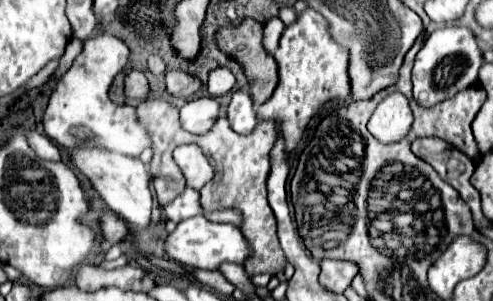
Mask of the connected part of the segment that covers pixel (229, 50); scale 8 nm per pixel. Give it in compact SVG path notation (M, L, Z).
M247 17L237 27L219 27L217 29L217 47L221 47L221 51L225 55L229 55L231 59L235 59L241 65L241 69L249 81L249 95L253 95L253 101L257 105L265 103L277 87L277 63L263 49L263 25L257 23L255 19Z

